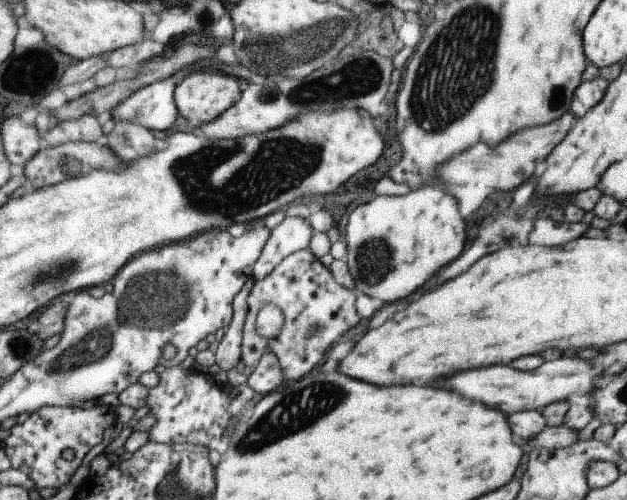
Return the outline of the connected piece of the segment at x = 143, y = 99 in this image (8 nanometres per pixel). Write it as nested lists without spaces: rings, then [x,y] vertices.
[[[175,77],[146,85],[111,111],[114,122],[132,122],[149,131],[168,130],[174,125],[178,109],[174,100]]]

